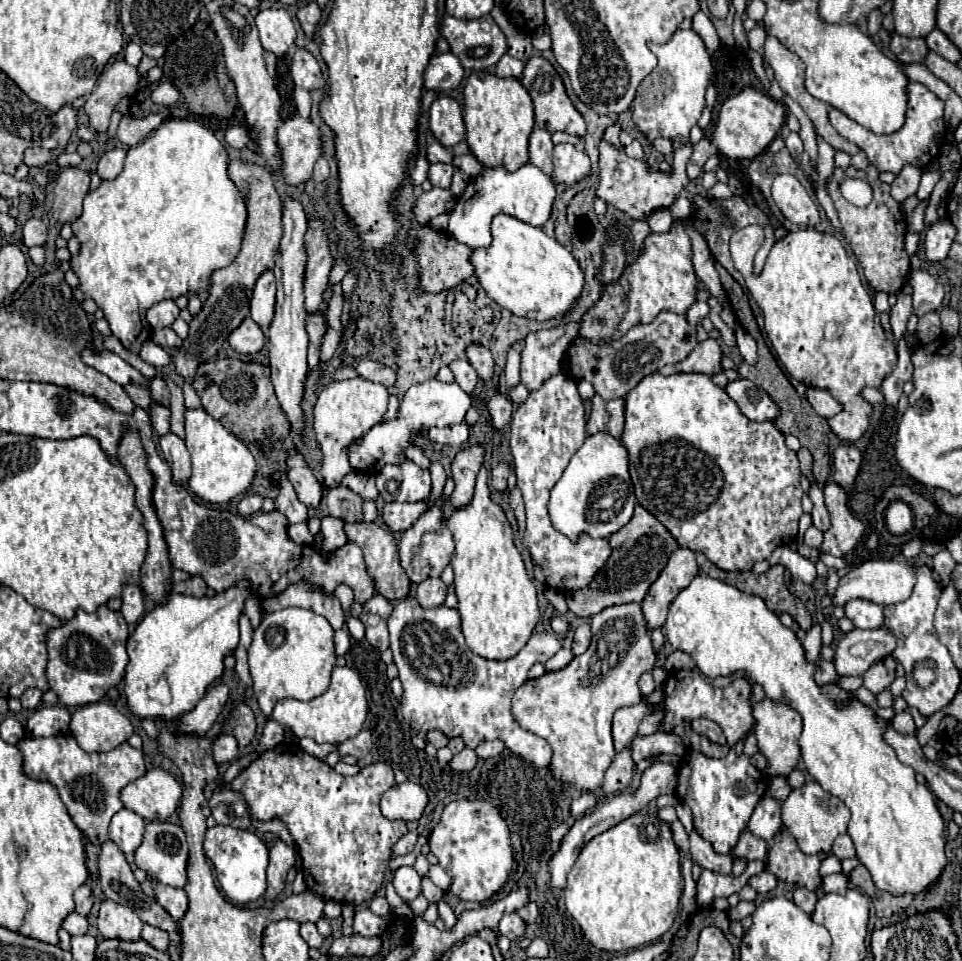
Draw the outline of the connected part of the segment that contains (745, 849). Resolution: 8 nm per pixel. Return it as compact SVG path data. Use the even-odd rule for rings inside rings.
M745 829L739 837L739 843L733 849L733 857L741 857L745 861L753 861L753 859L765 859L767 855L767 843L753 835L749 829Z

